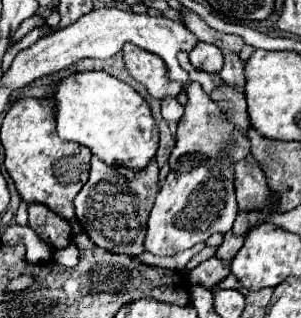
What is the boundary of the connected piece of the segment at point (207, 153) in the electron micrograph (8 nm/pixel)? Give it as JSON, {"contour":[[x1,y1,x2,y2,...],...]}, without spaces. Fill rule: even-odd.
{"contour":[[190,83,186,87,188,105,186,113,178,123,178,141,170,155,170,173,160,187,156,203,150,211,148,233,146,233,146,251,152,255,176,255,194,247,196,243,204,243,212,233,226,233,232,229,234,217,238,213,236,195,234,195,234,173,232,161,240,161,250,153,250,141,222,115,220,107,202,91,200,83]]}

